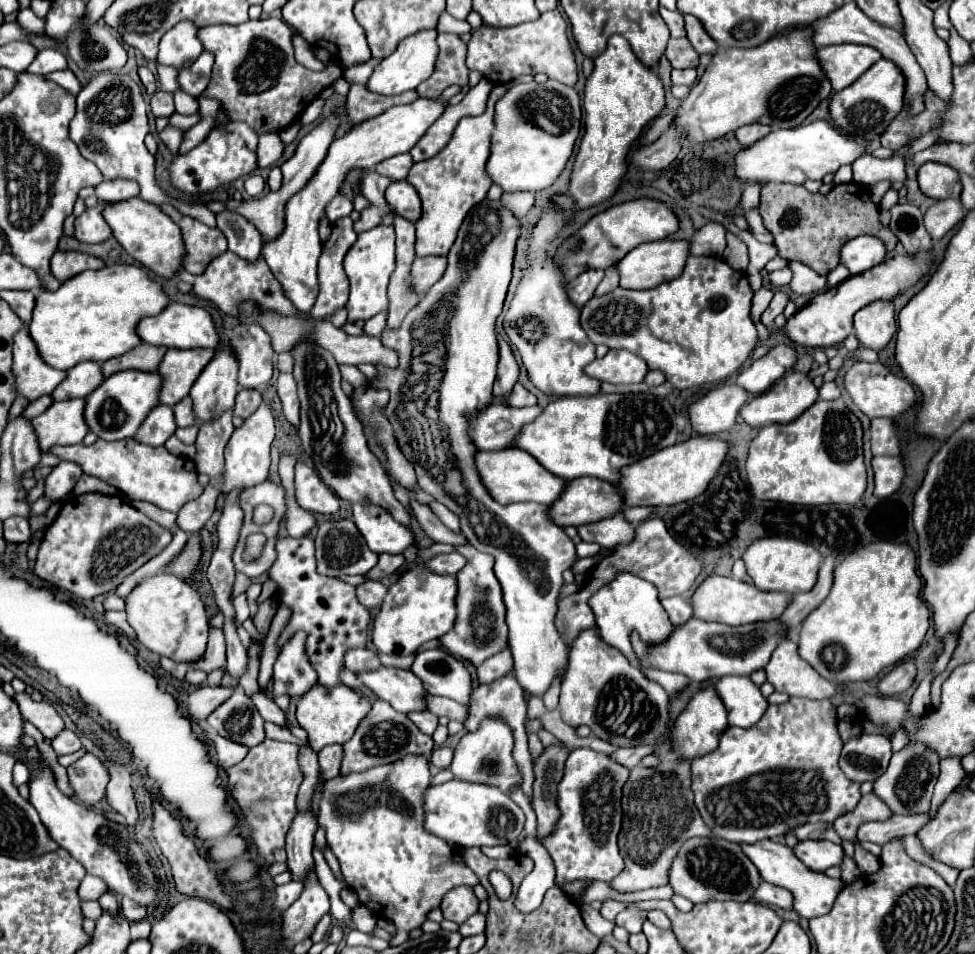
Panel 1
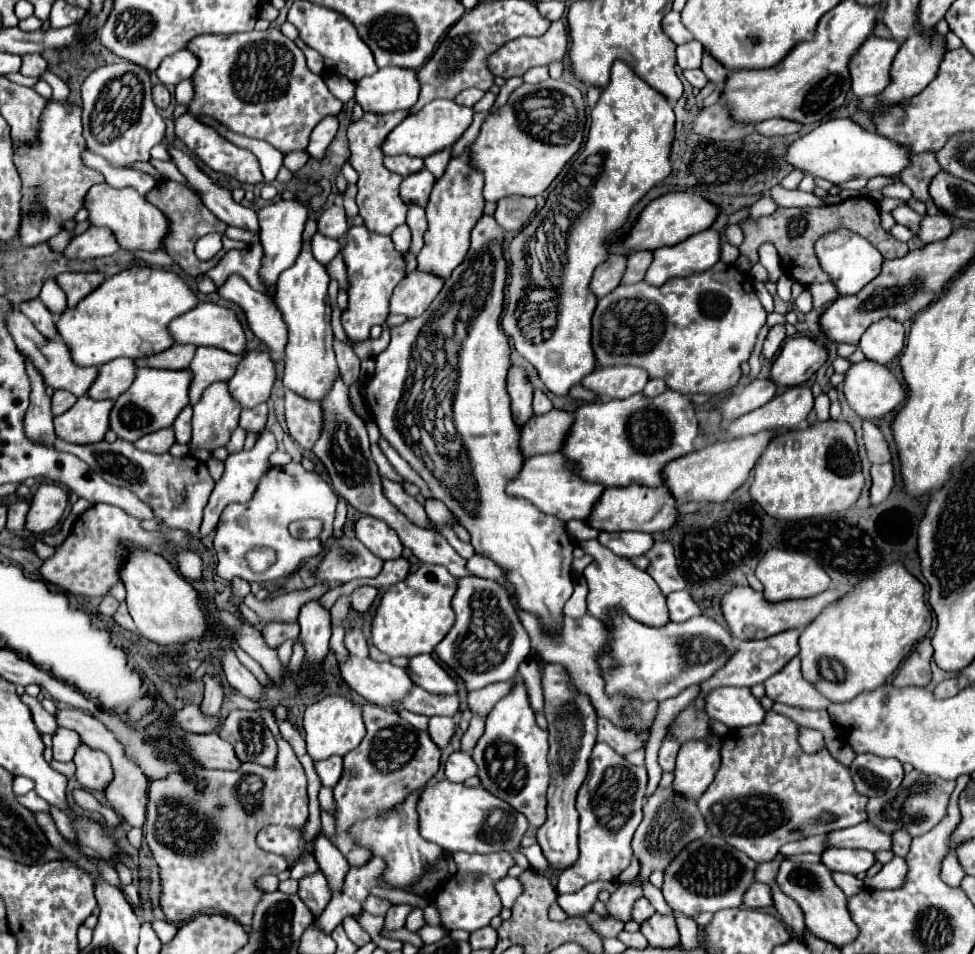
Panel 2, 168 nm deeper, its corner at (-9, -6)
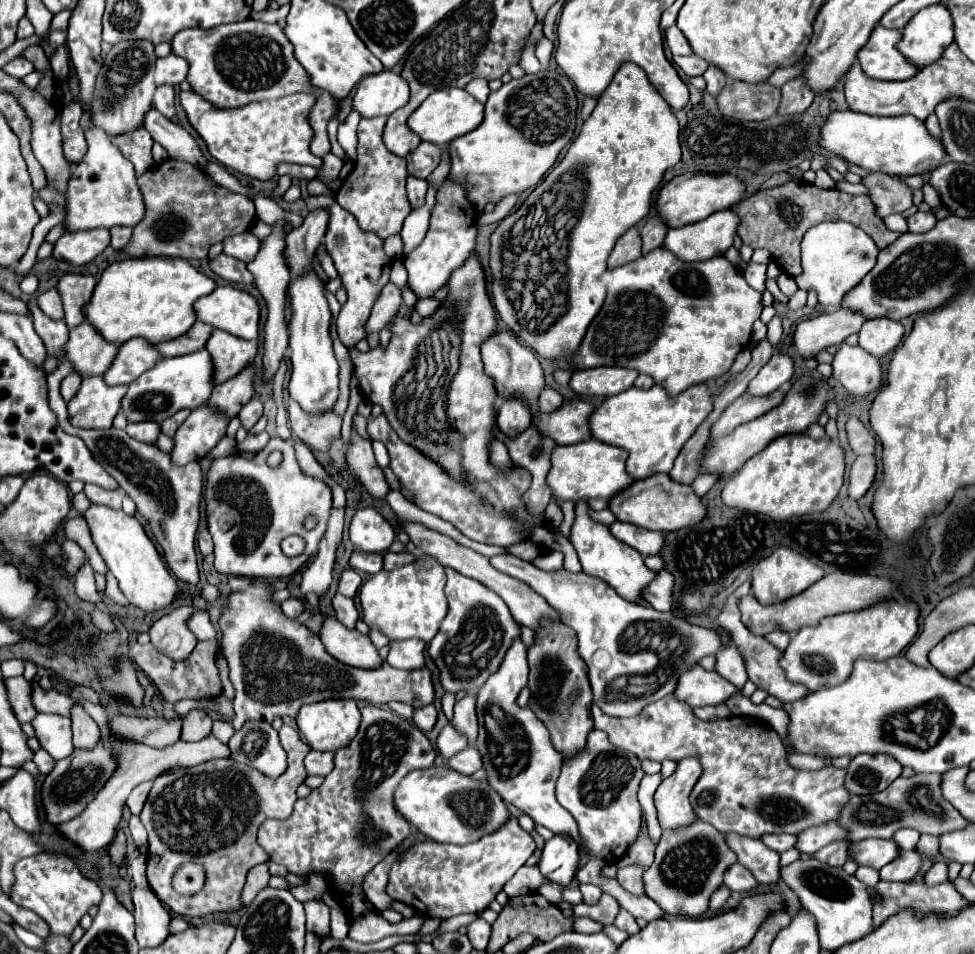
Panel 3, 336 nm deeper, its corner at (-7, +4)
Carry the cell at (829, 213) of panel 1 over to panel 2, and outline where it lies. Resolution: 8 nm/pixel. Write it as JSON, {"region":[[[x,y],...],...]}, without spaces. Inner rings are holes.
{"region":[[[864,196],[848,198],[848,200],[842,200],[842,202],[832,204],[832,206],[778,208],[774,214],[764,216],[758,222],[742,220],[740,226],[744,230],[744,248],[748,252],[756,252],[762,242],[772,242],[778,250],[780,260],[782,260],[782,270],[786,268],[786,272],[804,286],[810,286],[814,282],[830,282],[830,278],[826,278],[826,272],[818,266],[818,258],[814,254],[814,242],[818,242],[818,238],[822,234],[838,230],[838,228],[850,228],[856,234],[860,234],[862,238],[868,238],[868,242],[874,244],[874,248],[878,248],[880,254],[884,254],[884,258],[888,258],[888,260],[890,258],[902,258],[908,254],[906,242],[894,240],[880,226],[880,214],[878,214],[876,202],[872,198],[864,198]]]}

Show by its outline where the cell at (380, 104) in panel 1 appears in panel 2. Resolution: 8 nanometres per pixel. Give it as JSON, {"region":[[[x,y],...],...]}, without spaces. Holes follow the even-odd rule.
{"region":[[[396,110],[390,114],[364,112],[364,116],[360,120],[352,120],[352,124],[348,126],[348,142],[350,142],[350,152],[352,152],[350,164],[360,176],[356,204],[360,208],[360,216],[364,218],[364,226],[376,234],[392,234],[392,230],[396,226],[406,222],[408,206],[398,196],[398,186],[400,186],[402,178],[398,174],[390,174],[384,168],[380,144],[384,142],[388,132],[394,130],[408,114],[410,114],[410,110]]]}

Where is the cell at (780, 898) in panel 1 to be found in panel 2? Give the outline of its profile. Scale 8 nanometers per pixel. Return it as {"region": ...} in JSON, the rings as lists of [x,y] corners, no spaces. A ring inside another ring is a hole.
{"region":[[[754,882],[744,896],[744,904],[748,908],[766,908],[772,906],[772,890],[770,886],[762,886],[762,882]]]}

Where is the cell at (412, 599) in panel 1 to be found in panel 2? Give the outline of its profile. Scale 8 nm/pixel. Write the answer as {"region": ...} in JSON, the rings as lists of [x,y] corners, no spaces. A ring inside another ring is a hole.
{"region":[[[420,564],[420,568],[408,574],[406,580],[390,586],[380,598],[376,616],[372,620],[372,642],[378,650],[392,656],[418,656],[434,652],[436,644],[450,632],[454,626],[456,614],[450,606],[456,594],[456,578],[444,566]]]}

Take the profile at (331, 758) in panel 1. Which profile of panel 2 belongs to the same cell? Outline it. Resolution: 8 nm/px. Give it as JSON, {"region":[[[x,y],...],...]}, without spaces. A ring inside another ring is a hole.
{"region":[[[330,756],[326,760],[316,762],[316,772],[322,780],[322,786],[326,788],[334,788],[338,784],[338,780],[342,778],[342,770],[344,770],[344,764],[340,756]]]}

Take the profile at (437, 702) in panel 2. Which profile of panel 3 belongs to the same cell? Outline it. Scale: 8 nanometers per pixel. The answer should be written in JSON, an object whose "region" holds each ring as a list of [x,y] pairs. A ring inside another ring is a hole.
{"region":[[[252,578],[252,586],[244,592],[232,592],[220,612],[220,644],[230,666],[230,680],[236,688],[234,730],[240,730],[248,720],[272,722],[284,716],[294,718],[300,706],[328,698],[362,700],[374,706],[392,700],[406,702],[414,708],[432,704],[434,686],[428,668],[406,672],[392,668],[388,662],[372,670],[340,664],[326,652],[320,638],[296,618],[288,618],[280,604],[270,600],[270,594],[274,594],[270,580]]]}

